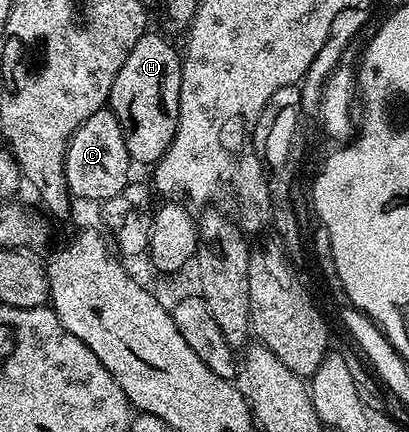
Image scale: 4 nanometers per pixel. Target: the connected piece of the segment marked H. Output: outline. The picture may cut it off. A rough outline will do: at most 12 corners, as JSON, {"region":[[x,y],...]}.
{"region":[[145,31],[107,104],[133,162],[176,134],[181,54]]}

